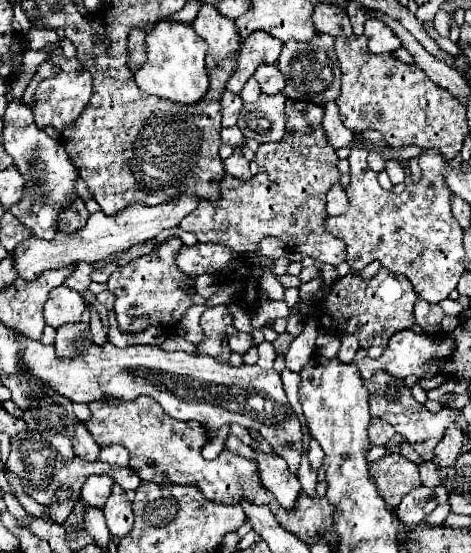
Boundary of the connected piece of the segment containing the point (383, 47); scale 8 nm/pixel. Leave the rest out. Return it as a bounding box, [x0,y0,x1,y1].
[364,18,402,54]

